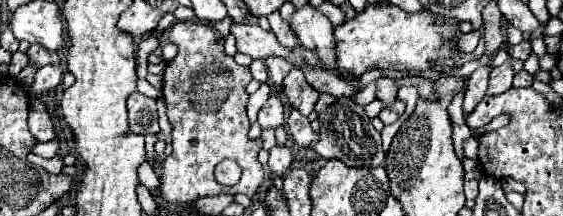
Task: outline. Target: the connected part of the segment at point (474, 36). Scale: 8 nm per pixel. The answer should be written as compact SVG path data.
M480 27L478 31L470 31L470 33L466 33L466 35L460 35L460 37L456 39L458 51L460 51L460 53L472 53L472 51L476 49L476 45L478 45L478 41L480 41L482 35L484 35L484 27Z

